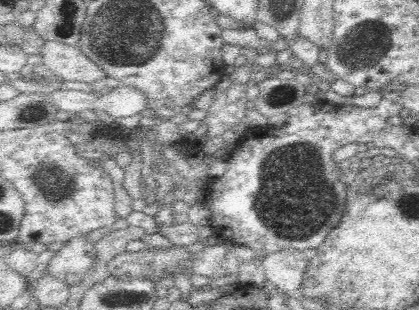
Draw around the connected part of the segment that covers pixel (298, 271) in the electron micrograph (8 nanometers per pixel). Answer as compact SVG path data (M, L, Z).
M283 249L259 260L266 279L284 292L298 294L308 263L304 251Z

